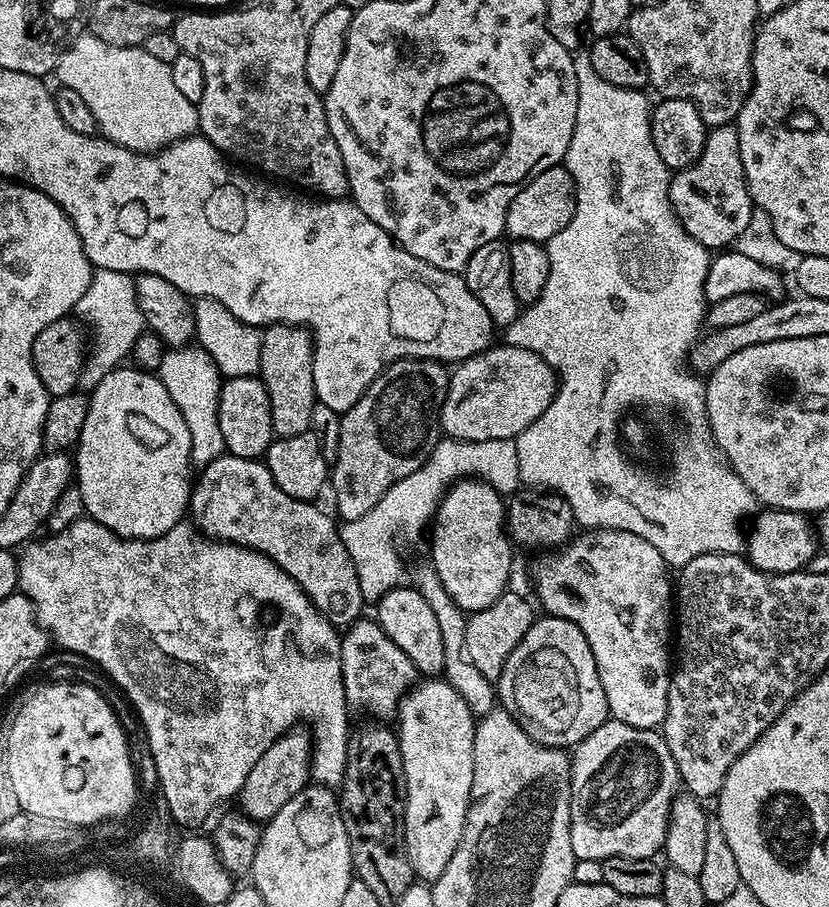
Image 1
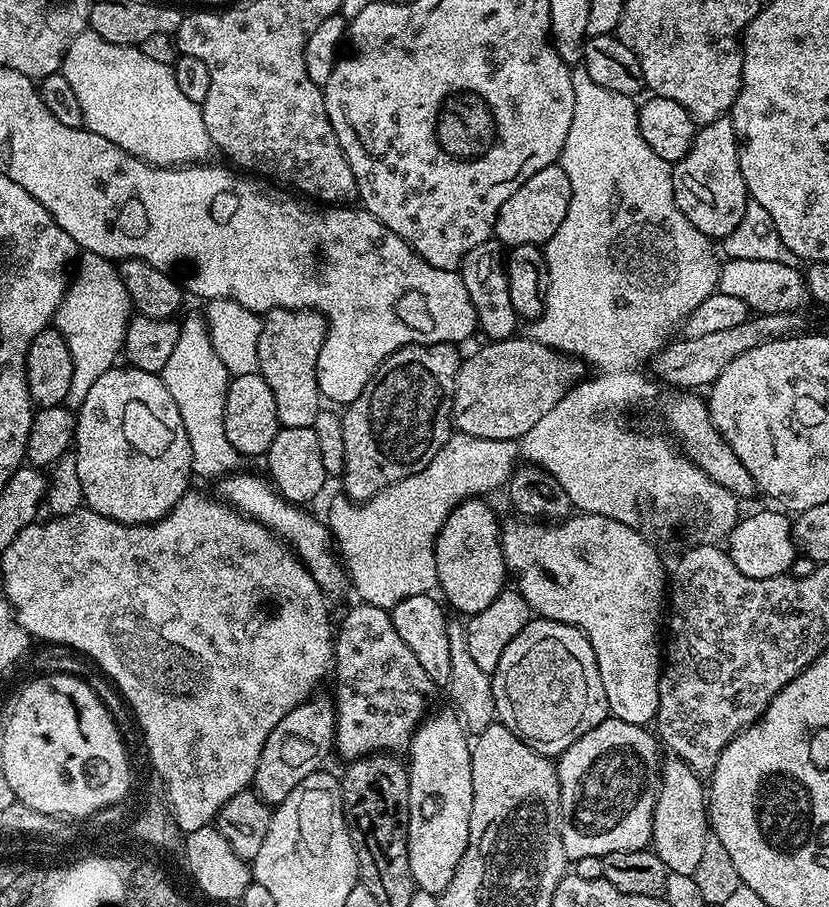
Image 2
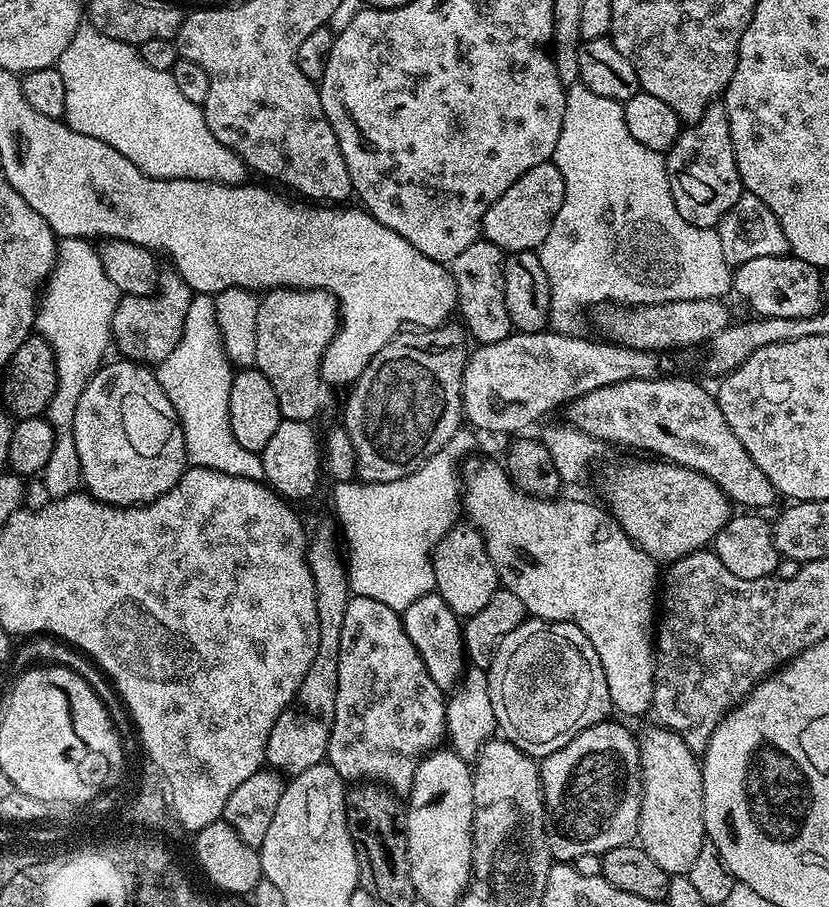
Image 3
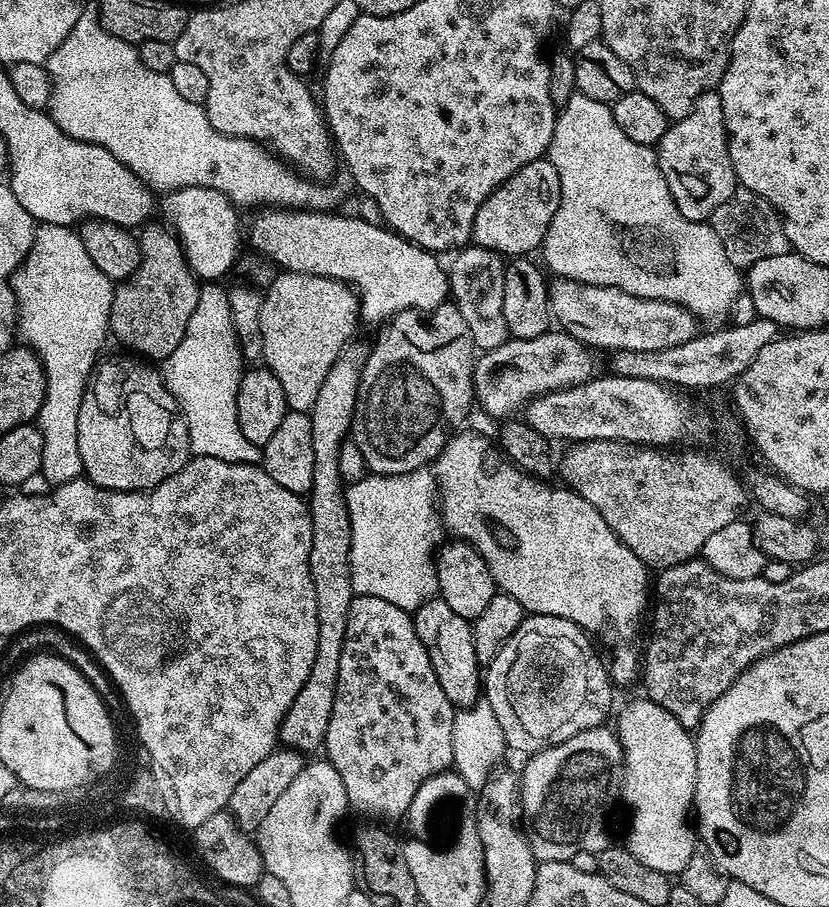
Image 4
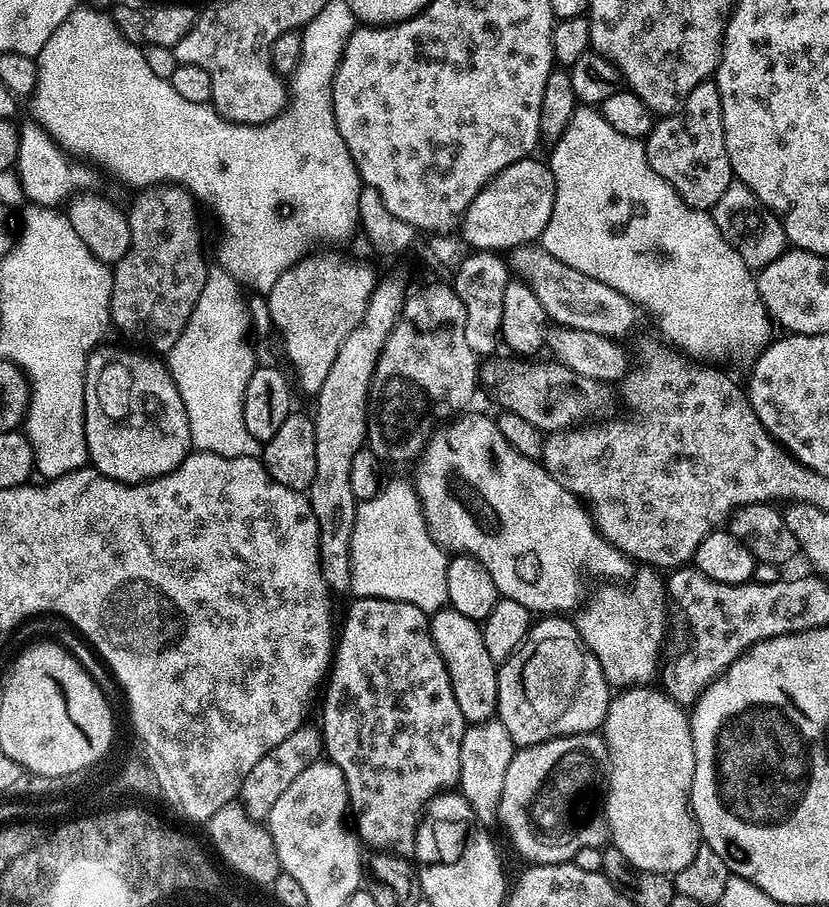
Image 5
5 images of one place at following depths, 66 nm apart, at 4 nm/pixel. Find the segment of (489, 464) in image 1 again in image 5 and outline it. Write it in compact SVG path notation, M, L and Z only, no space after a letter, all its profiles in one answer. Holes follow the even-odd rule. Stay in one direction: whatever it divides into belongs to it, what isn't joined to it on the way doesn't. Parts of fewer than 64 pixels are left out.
M392 480L388 484L387 481L369 500L357 503L354 534L350 542L350 592L353 597L369 596L410 602L425 614L434 613L445 607L448 602L446 566L449 559L449 553L434 542L426 526L424 507L420 504L420 495L416 493L415 483L408 481L407 484L404 480Z

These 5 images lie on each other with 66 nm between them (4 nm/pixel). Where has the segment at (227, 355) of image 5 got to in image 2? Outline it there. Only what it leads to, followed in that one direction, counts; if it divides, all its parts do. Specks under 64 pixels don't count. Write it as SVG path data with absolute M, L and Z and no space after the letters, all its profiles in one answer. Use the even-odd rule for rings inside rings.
M203 315L186 317L179 327L177 346L158 375L166 390L170 390L170 398L174 398L178 414L182 414L182 426L186 426L186 438L190 438L193 473L197 477L226 476L237 471L242 464L238 450L234 450L234 446L230 446L230 438L226 438L224 411L230 375L215 353Z

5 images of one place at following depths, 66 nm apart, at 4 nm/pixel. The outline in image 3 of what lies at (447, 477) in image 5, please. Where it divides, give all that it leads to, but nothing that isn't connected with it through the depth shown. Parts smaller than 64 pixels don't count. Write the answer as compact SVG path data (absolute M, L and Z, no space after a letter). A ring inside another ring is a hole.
M476 460L476 461L474 461L474 462L473 462L473 463L472 463L472 464L471 464L471 465L470 465L470 466L469 466L469 467L468 467L468 468L466 468L466 467L465 467L465 470L464 470L464 471L463 471L463 474L462 474L462 476L463 476L463 478L462 478L462 480L463 480L463 484L462 484L462 486L463 486L463 490L462 490L462 512L463 512L463 515L464 515L464 516L465 516L465 517L466 517L466 520L467 520L467 523L469 523L469 524L471 524L471 525L472 525L472 527L473 527L473 528L477 528L477 529L478 529L478 531L479 531L479 532L480 532L480 533L481 533L481 534L482 534L482 538L483 538L483 539L484 539L484 541L485 541L485 542L486 542L486 554L490 554L490 562L494 562L494 570L495 570L495 571L496 571L496 579L497 579L497 581L499 581L499 583L500 583L500 584L501 584L501 585L502 585L502 586L503 586L503 587L504 587L504 588L505 588L505 589L506 589L506 590L510 590L510 594L514 594L514 595L515 595L515 596L516 596L516 597L517 597L517 598L518 598L518 599L519 599L519 600L520 600L520 601L522 601L522 606L526 606L526 610L527 610L527 611L528 611L528 616L529 616L529 617L532 617L532 618L535 618L535 619L538 619L538 620L557 620L557 621L558 621L558 622L566 622L566 623L567 623L567 624L573 624L573 625L574 625L574 626L578 626L578 627L579 627L579 628L580 628L580 629L581 629L581 630L582 630L582 634L586 634L586 638L590 638L590 646L594 646L594 650L595 650L595 651L596 651L596 653L597 653L597 654L598 654L598 662L602 662L602 670L603 670L603 671L604 671L604 673L605 673L605 674L606 674L606 690L610 690L610 702L611 702L611 703L612 703L612 706L613 706L613 709L615 709L615 711L616 711L616 712L617 712L617 713L618 713L618 712L619 712L619 711L620 711L620 712L621 712L621 714L622 714L622 715L624 715L624 716L640 716L640 715L642 715L642 714L643 714L643 712L644 712L644 711L645 711L645 712L646 712L646 713L647 713L647 712L648 712L648 711L649 711L649 709L651 709L651 707L652 707L652 699L653 699L653 698L654 698L654 670L655 670L655 669L656 669L656 650L655 650L655 647L654 647L654 621L655 621L655 620L656 620L656 619L657 619L657 616L658 616L658 612L657 612L657 608L658 608L658 572L657 572L657 576L656 576L656 568L657 568L657 569L658 569L658 564L657 564L657 561L654 561L654 560L652 560L652 559L651 559L651 558L650 558L650 557L648 557L648 556L647 556L647 555L646 555L646 553L644 553L644 551L643 551L643 550L641 550L641 548L640 548L640 547L639 547L639 546L637 546L637 545L636 545L636 543L634 543L634 542L633 542L633 541L632 541L632 540L631 540L631 539L630 539L630 537L628 537L628 535L627 535L627 534L626 534L626 530L622 530L622 526L621 526L621 525L620 525L620 524L619 524L619 522L618 522L618 521L616 521L616 520L615 520L615 518L613 518L613 517L612 517L612 514L611 514L611 512L609 512L609 511L608 511L608 509L607 509L607 507L604 507L604 506L600 506L600 508L598 508L598 507L597 507L597 506L596 506L596 505L594 505L594 504L591 504L591 502L590 502L590 501L588 501L588 500L564 500L564 499L565 499L565 498L553 498L553 499L550 499L550 500L543 500L543 499L542 499L542 498L538 498L538 497L537 497L537 496L531 496L531 495L530 495L530 494L526 494L526 493L525 493L525 492L524 492L524 491L522 491L522 489L520 489L520 488L516 488L516 487L515 487L515 485L513 485L513 484L512 484L512 480L511 480L511 478L510 478L510 477L509 477L509 476L508 476L508 470L507 470L507 467L505 467L505 465L504 465L504 464L503 464L503 463L500 463L500 464L495 464L495 462L494 462L494 461L492 461L492 460Z

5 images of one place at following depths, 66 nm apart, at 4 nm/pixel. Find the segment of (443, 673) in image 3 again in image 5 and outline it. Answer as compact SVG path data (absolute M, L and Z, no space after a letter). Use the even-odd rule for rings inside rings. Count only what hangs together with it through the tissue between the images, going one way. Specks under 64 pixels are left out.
M445 606L431 613L428 630L442 658L446 674L450 676L454 702L458 702L458 710L462 710L462 718L469 725L485 724L487 720L493 719L498 702L498 665L486 651L483 627L477 621L466 618L466 614L458 614L458 610Z

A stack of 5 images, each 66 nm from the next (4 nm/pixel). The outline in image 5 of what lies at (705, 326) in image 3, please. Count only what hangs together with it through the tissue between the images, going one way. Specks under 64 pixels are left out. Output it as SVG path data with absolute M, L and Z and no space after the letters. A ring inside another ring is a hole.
M539 243L513 248L510 268L530 286L530 290L534 290L534 294L538 294L538 302L542 302L542 310L553 325L590 331L620 342L624 340L623 336L635 330L636 323L642 317L641 309L637 308L635 302L618 294L614 286L606 286L606 282L598 282L598 278L590 278L590 274L582 274L582 270L574 270L574 266L558 262L558 258L541 248Z

